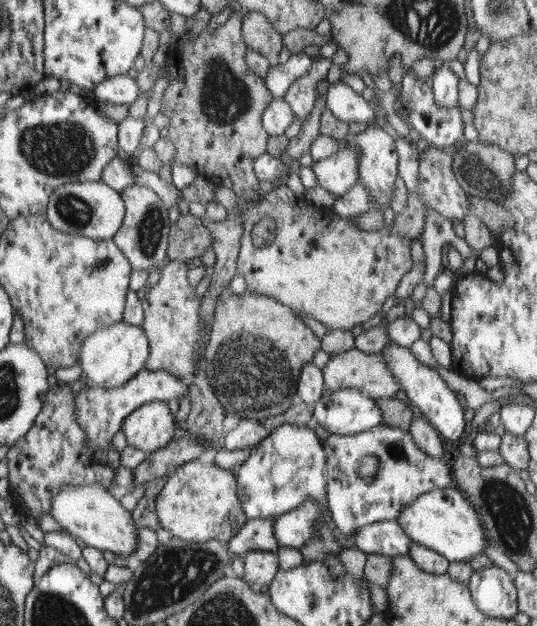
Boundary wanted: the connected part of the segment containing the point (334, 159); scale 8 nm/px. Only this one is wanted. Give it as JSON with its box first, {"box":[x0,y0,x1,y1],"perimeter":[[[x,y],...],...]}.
{"box":[312,141,358,198],"perimeter":[[[348,141],[346,148],[329,158],[312,164],[317,184],[337,198],[343,196],[358,180],[358,160],[354,144]]]}

